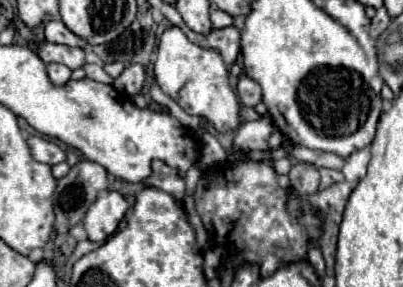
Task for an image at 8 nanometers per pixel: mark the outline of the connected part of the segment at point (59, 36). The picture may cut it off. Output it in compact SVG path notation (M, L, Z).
M49 20L45 24L45 40L53 42L53 44L65 44L65 46L79 46L83 48L87 42L81 40L79 36L75 36L73 32L69 32L69 28L65 28L65 24L61 20Z

